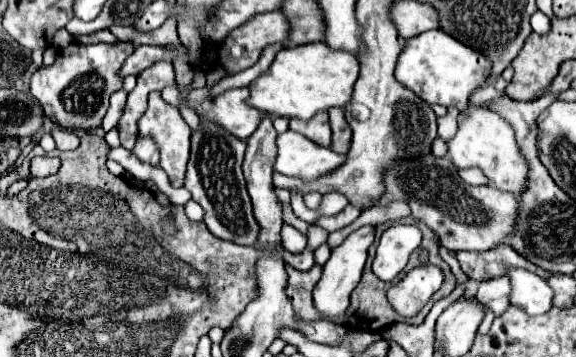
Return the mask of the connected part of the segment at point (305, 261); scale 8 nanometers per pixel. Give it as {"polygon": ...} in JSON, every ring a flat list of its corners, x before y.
{"polygon":[[282,245,270,247,270,249,274,253,280,252,281,256,285,258,285,262,291,264,293,268,297,268,297,270,309,270,309,268,315,264,315,260,313,260,313,250,309,250,309,248,305,248,301,254,291,254,291,252,287,252]]}

